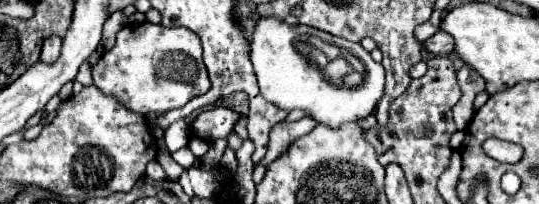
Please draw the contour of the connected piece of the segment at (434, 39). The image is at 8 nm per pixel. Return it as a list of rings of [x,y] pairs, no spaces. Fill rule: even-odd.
[[[439,30],[429,40],[425,40],[425,48],[435,56],[445,56],[445,54],[451,54],[455,50],[455,42],[447,32]]]

